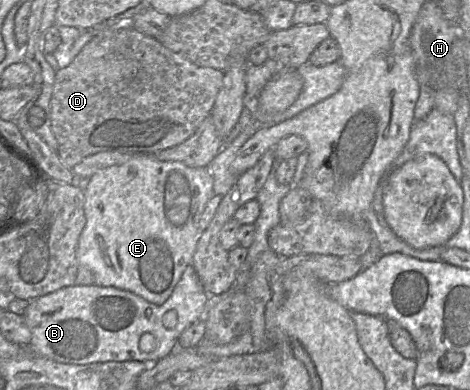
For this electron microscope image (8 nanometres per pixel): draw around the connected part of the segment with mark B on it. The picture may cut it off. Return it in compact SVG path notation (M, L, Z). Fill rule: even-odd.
M193 265L186 267L172 294L161 305L150 303L134 293L116 287L95 284L68 286L29 302L23 314L31 331L31 341L26 349L33 355L65 364L85 365L110 361L142 361L153 364L179 348L181 333L191 324L203 319L207 308L208 297ZM170 310L176 312L177 323L172 328L166 328L162 317Z

